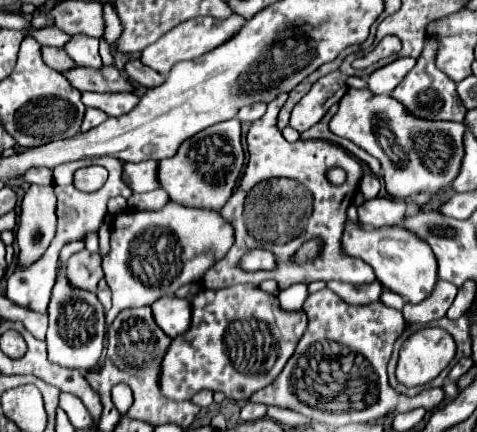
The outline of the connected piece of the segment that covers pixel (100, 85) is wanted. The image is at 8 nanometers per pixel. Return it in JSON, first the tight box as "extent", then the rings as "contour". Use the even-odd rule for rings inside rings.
{"extent":[63,65,133,93],"contour":[[[75,65],[69,73],[63,73],[65,79],[79,91],[99,91],[99,93],[113,93],[113,91],[133,91],[131,83],[121,77],[115,67],[103,65],[101,69],[89,69]]]}

